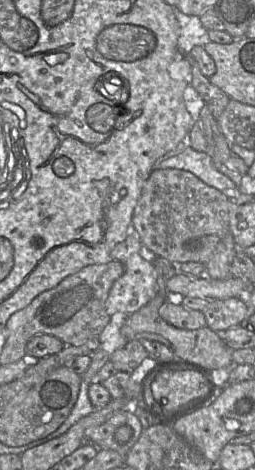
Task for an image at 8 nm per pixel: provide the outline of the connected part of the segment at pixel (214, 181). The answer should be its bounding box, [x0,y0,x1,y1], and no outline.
[155,147,236,191]

